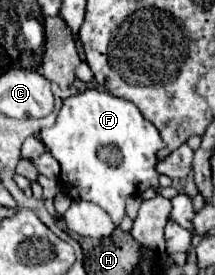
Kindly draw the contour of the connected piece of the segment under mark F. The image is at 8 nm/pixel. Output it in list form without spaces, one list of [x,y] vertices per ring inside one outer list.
[[[86,89],[84,93],[78,93],[74,97],[68,97],[58,111],[58,119],[50,129],[40,131],[40,141],[46,145],[46,149],[58,159],[62,173],[62,191],[70,199],[82,199],[98,205],[104,209],[114,225],[120,225],[124,219],[124,203],[130,195],[140,195],[148,187],[158,189],[158,177],[160,173],[156,171],[158,165],[158,151],[164,147],[158,129],[142,117],[138,107],[122,97],[114,97],[108,91],[96,91],[96,89]]]

